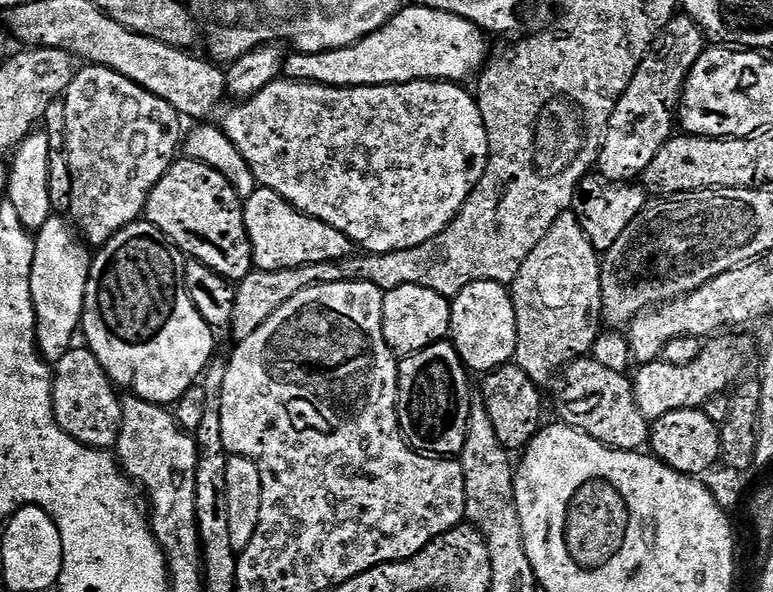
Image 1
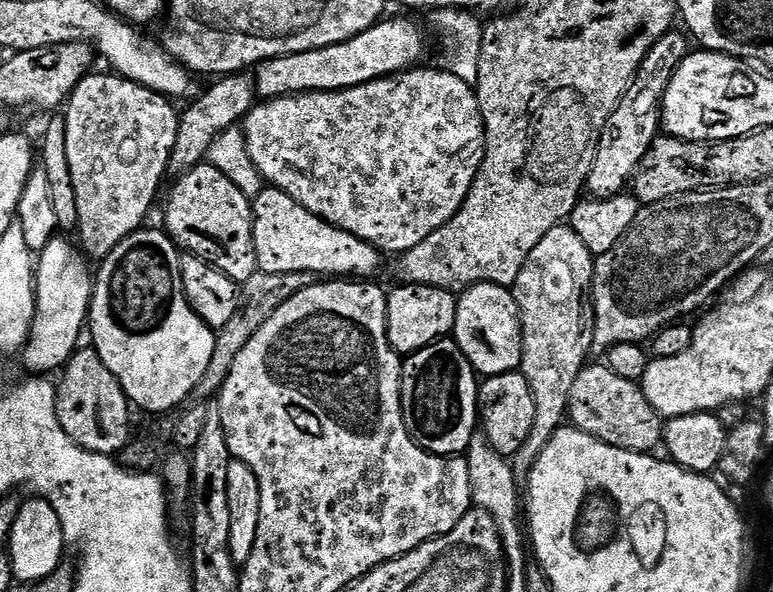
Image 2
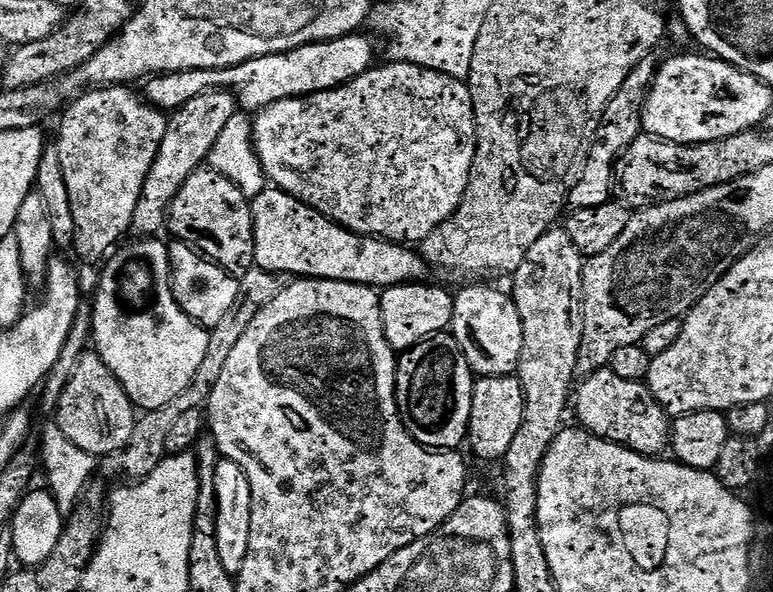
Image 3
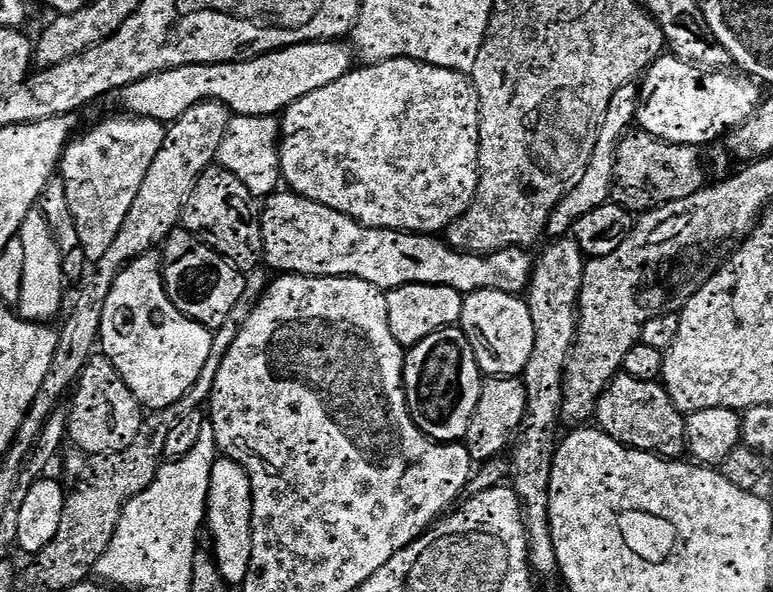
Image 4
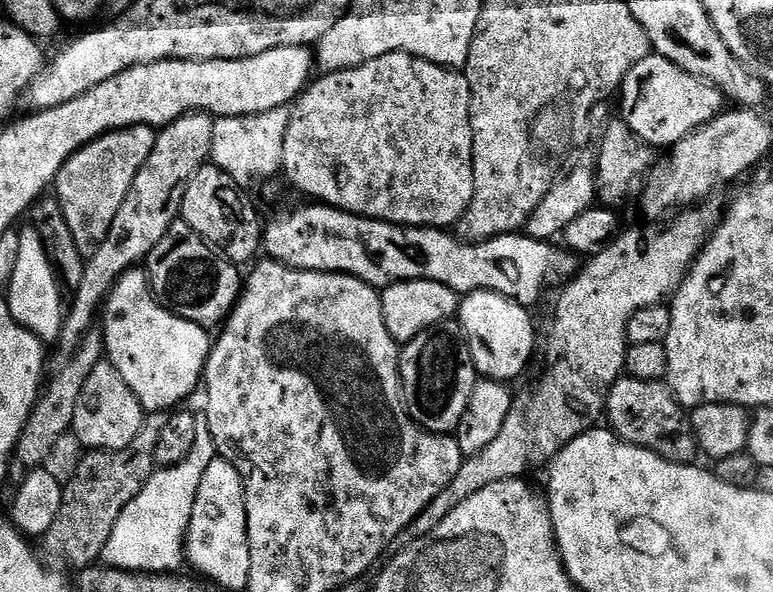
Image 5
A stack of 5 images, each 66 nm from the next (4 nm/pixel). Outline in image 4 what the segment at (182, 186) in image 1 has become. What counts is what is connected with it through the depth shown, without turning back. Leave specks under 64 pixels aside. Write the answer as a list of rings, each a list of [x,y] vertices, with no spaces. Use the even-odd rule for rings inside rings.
[[[213,166],[200,175],[192,188],[188,201],[184,204],[182,226],[200,237],[217,254],[235,264],[239,272],[249,274],[261,267],[264,255],[258,208],[252,204],[255,203],[250,190],[246,190],[246,186],[242,186],[242,182],[234,178],[234,174]]]

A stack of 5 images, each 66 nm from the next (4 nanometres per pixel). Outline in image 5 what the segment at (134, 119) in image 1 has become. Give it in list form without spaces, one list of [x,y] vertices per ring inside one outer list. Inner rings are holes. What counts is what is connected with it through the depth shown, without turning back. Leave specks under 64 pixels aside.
[[[146,124],[105,132],[103,136],[73,152],[72,157],[60,168],[54,181],[54,196],[60,201],[62,214],[66,214],[66,226],[70,226],[70,234],[74,234],[78,250],[86,258],[94,255],[102,246],[114,218],[118,218],[118,210],[122,210],[122,202],[126,202],[126,194],[130,194],[134,178],[138,178],[138,170],[142,170],[146,158],[150,158],[154,150],[157,135],[157,129],[149,128]]]

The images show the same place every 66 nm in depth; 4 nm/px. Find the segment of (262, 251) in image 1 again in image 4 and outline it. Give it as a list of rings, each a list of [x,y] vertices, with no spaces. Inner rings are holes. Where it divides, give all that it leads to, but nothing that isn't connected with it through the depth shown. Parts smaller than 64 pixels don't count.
[[[277,190],[267,197],[263,204],[259,213],[264,243],[262,260],[269,269],[277,268],[275,271],[280,274],[349,276],[362,282],[370,282],[382,290],[401,288],[407,284],[441,284],[465,294],[482,290],[520,294],[527,289],[528,282],[532,279],[534,260],[531,255],[527,256],[529,253],[523,247],[502,249],[488,255],[459,252],[432,234],[395,232],[389,228],[371,228],[360,224],[338,210],[330,210],[330,206],[322,206],[318,202],[307,200],[304,196],[297,196],[291,190]]]

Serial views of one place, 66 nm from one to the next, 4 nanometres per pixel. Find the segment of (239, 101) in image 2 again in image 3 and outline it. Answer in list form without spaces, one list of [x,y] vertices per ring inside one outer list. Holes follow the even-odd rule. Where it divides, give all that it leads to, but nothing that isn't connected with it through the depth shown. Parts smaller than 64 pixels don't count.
[[[217,90],[198,94],[198,98],[190,98],[186,106],[177,108],[171,113],[166,130],[166,138],[160,147],[158,158],[152,167],[152,175],[148,177],[148,185],[144,188],[142,198],[138,202],[138,210],[132,219],[131,231],[140,238],[152,238],[160,231],[165,231],[168,213],[186,178],[194,174],[207,161],[214,150],[214,142],[222,130],[229,124],[230,118],[238,115],[236,97],[228,90]]]

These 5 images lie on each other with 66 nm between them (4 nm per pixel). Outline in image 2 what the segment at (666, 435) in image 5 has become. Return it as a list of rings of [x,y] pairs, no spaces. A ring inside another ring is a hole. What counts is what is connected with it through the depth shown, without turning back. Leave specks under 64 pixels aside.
[[[589,363],[574,378],[574,390],[570,390],[567,419],[571,427],[590,434],[615,448],[631,452],[655,453],[664,438],[665,421],[648,402],[643,387],[637,381],[618,378],[614,370],[603,363]]]

